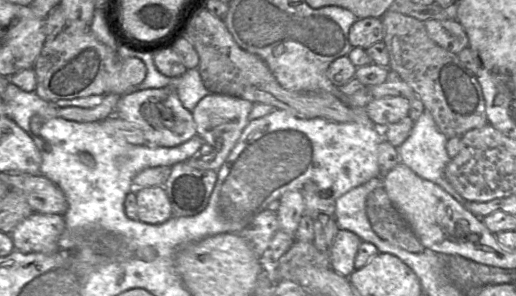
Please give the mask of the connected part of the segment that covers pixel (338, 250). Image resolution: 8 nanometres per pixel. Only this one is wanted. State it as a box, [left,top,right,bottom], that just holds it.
[330,229,361,278]

